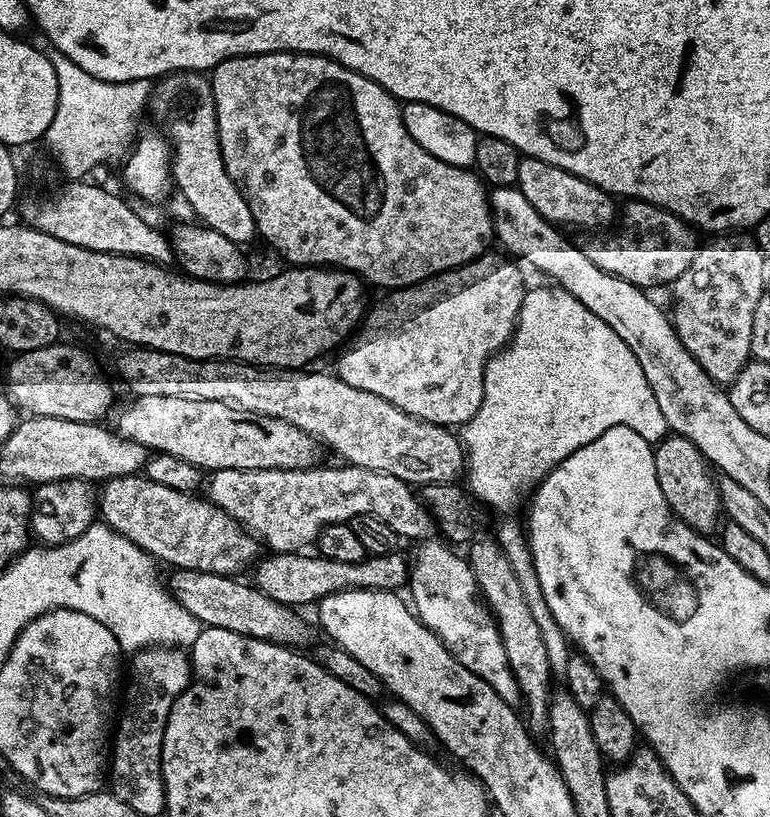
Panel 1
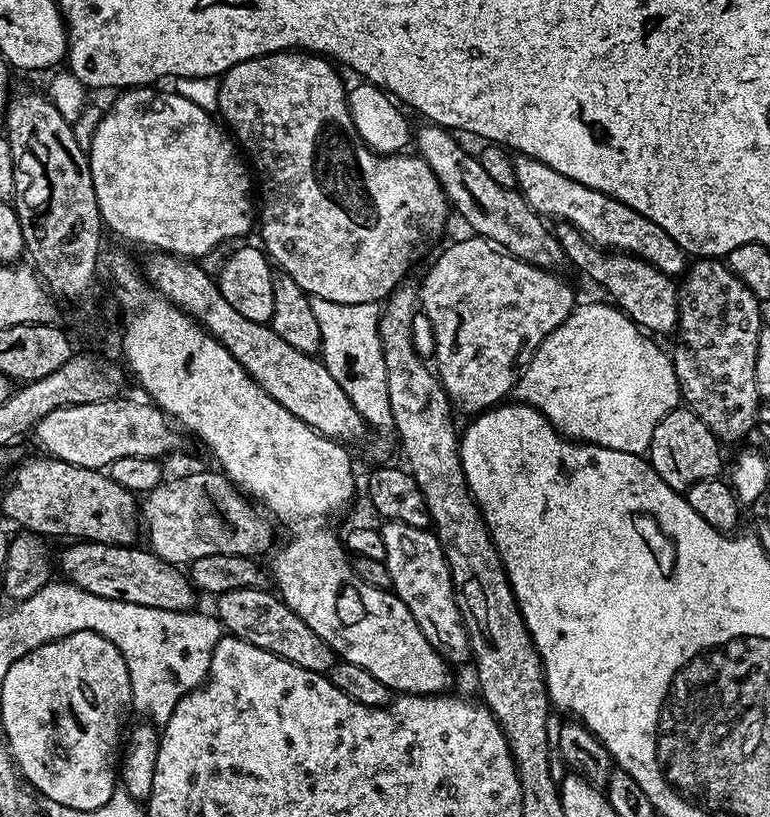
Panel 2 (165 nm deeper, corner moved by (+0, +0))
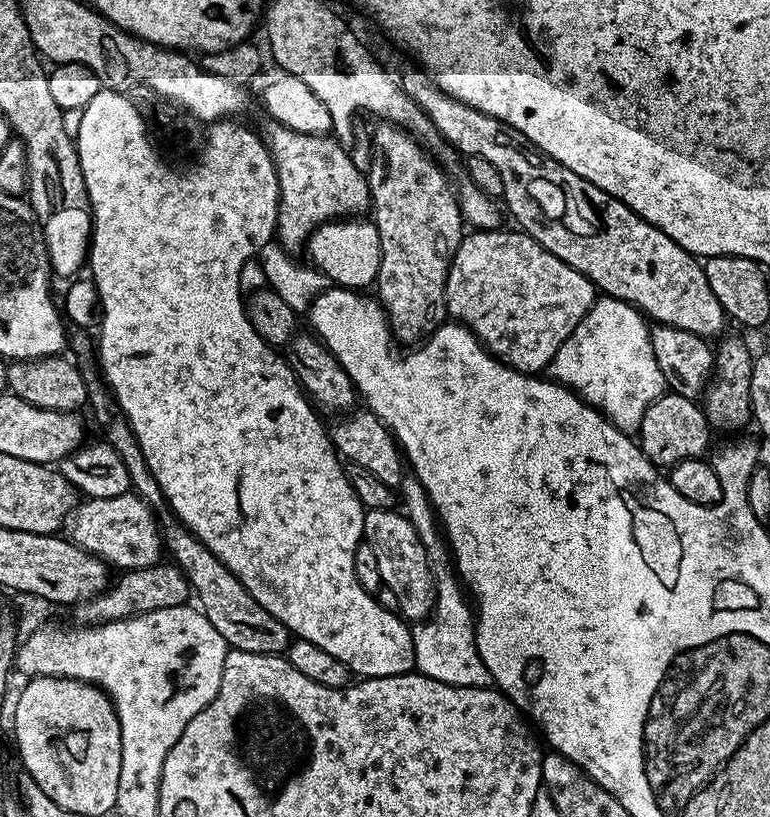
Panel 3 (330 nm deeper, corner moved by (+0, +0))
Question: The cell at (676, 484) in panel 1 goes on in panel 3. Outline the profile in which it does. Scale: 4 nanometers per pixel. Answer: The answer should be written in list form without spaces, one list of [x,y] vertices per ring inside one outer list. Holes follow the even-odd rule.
[[[668,390],[646,410],[638,433],[638,443],[649,462],[657,466],[671,466],[683,460],[701,459],[710,448],[708,432],[710,425],[703,407],[696,400]]]

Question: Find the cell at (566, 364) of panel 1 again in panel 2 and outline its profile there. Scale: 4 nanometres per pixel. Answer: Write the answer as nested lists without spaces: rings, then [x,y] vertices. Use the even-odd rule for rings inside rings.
[[[577,303],[576,307],[572,309],[572,313],[566,318],[566,322],[562,322],[562,326],[555,328],[538,346],[538,350],[530,358],[528,365],[524,367],[524,373],[521,374],[520,381],[516,383],[514,396],[519,403],[529,404],[530,407],[536,408],[541,412],[561,436],[567,436],[570,440],[585,444],[597,444],[610,450],[622,450],[626,454],[644,456],[650,446],[650,438],[654,434],[654,429],[658,427],[658,422],[662,422],[662,418],[666,418],[666,414],[670,414],[676,408],[681,407],[682,399],[679,380],[675,376],[675,366],[671,355],[667,351],[664,353],[655,344],[657,341],[651,335],[645,334],[626,313],[620,311],[619,308],[613,306],[611,303],[603,303]]]

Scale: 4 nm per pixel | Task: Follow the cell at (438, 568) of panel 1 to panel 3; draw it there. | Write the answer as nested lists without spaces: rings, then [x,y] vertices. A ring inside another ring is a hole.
[[[383,508],[365,511],[363,539],[374,546],[374,555],[378,558],[378,574],[382,574],[382,584],[394,590],[400,607],[399,615],[408,622],[424,620],[432,613],[436,601],[436,584],[432,580],[426,550],[403,511]]]

